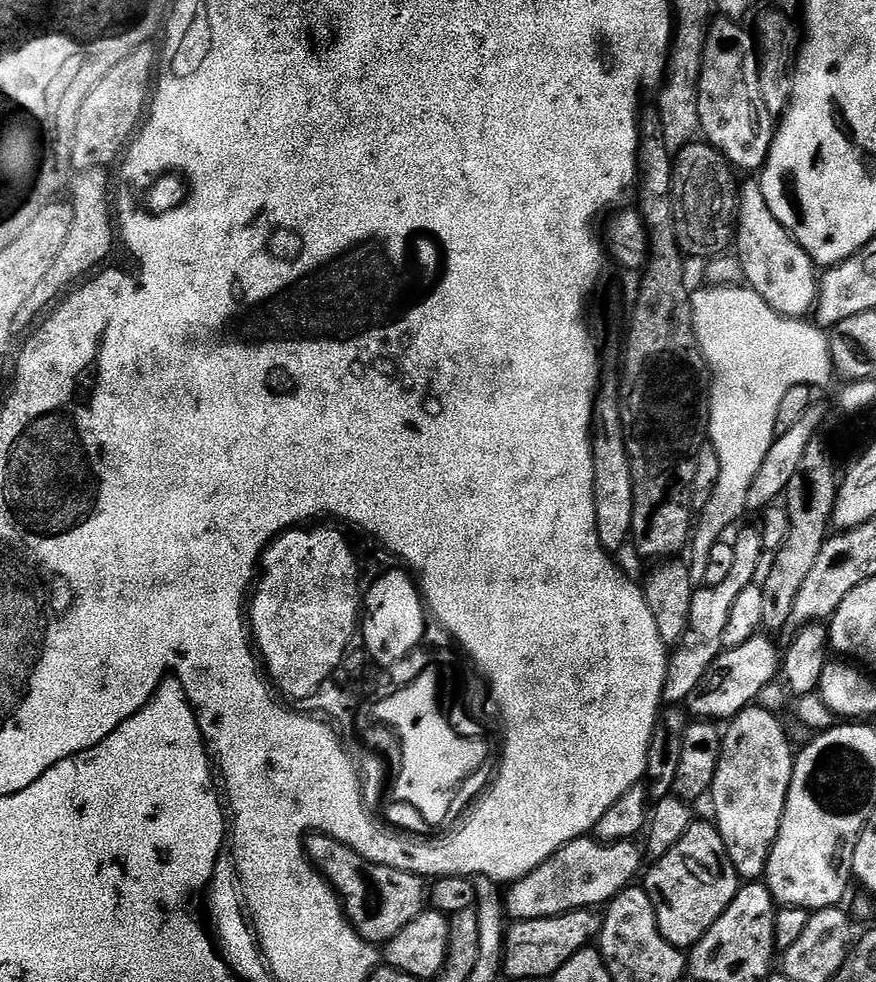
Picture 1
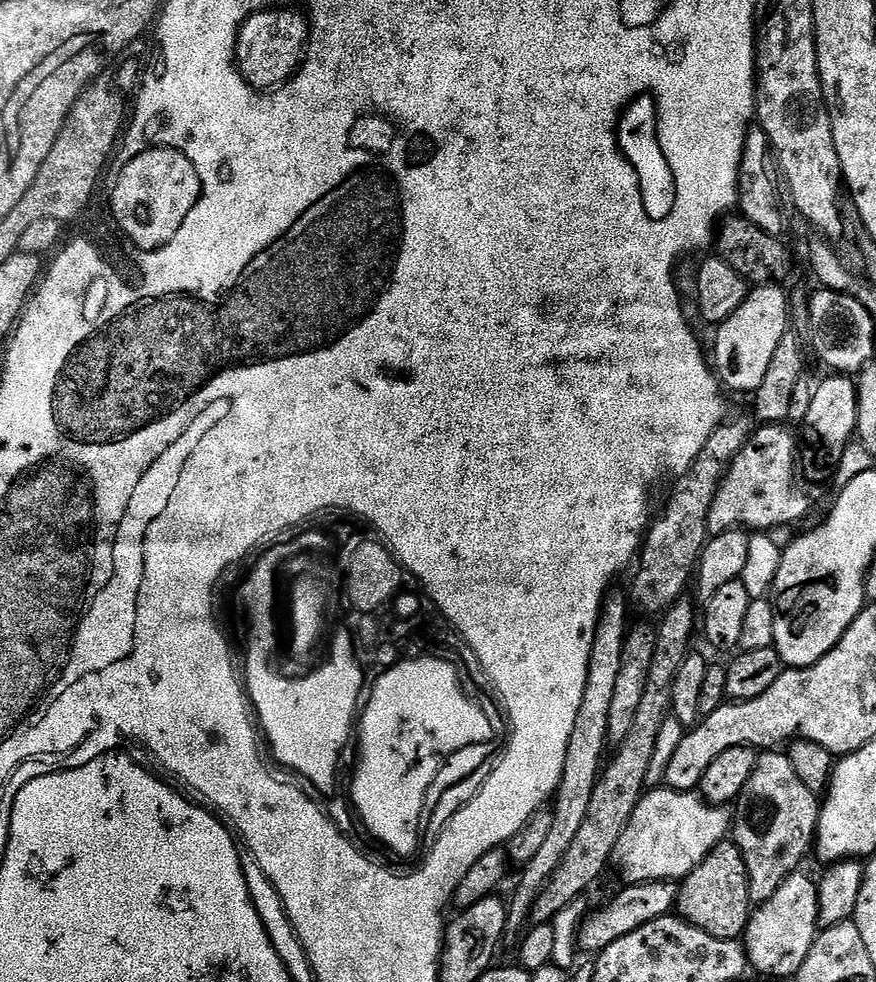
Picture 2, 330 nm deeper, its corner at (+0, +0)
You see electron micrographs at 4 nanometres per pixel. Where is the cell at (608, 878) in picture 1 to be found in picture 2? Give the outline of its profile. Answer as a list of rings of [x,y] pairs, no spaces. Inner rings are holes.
[[[653,787],[641,795],[633,816],[618,838],[614,868],[616,866],[620,871],[625,885],[645,884],[651,880],[679,882],[717,846],[725,843],[732,822],[733,817],[727,807],[708,804],[696,792]]]

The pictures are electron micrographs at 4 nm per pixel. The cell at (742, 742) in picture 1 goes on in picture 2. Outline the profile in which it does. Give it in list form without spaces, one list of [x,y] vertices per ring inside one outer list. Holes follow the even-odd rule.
[[[764,750],[757,755],[754,774],[750,774],[750,782],[746,782],[742,794],[734,802],[730,829],[734,843],[744,855],[748,893],[753,905],[765,904],[784,879],[801,867],[804,855],[813,851],[820,806],[817,793],[806,790],[783,751]]]

